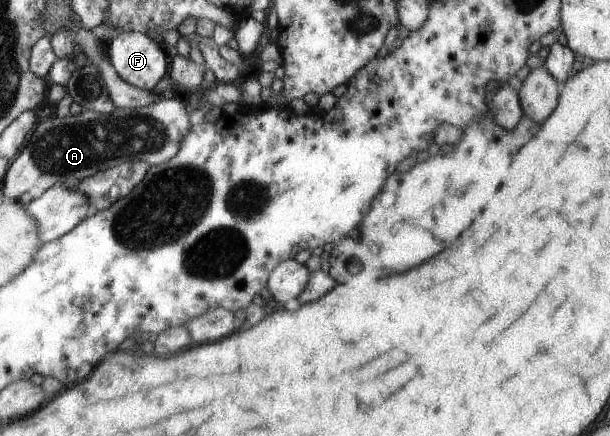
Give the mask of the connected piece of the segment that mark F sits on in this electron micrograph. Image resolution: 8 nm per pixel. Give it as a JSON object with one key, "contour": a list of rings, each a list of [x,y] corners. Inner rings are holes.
{"contour":[[[143,31],[122,32],[106,42],[105,52],[117,74],[134,87],[153,91],[155,85],[169,74],[171,61],[166,49],[158,46],[157,42]]]}

